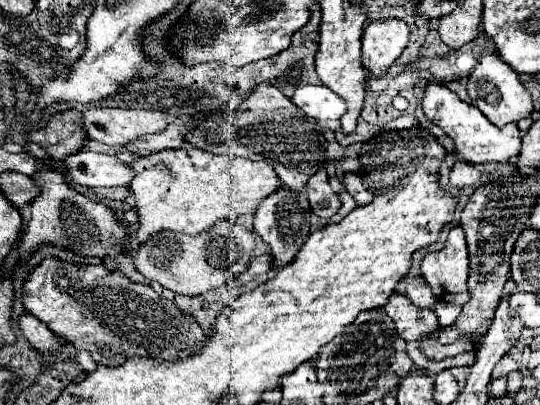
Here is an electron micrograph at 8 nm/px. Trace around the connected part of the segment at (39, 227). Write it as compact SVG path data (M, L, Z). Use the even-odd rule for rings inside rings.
M27 143L25 151L29 151L29 155L35 155L37 161L41 161L45 167L31 175L33 181L37 181L41 193L37 195L37 201L33 201L31 205L31 221L27 223L27 231L23 237L21 257L27 257L41 243L57 243L89 257L115 257L117 253L121 253L125 241L125 225L121 225L115 219L115 213L107 209L103 203L89 201L89 197L85 197L83 193L73 191L71 185L67 185L67 181L63 179L63 175L57 169L53 169L53 159L47 157L47 153L37 143Z

